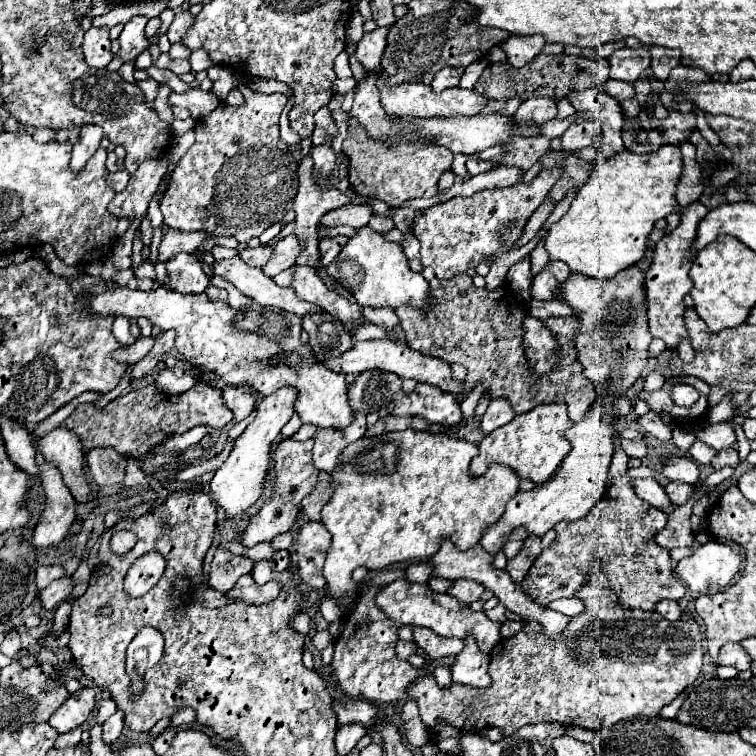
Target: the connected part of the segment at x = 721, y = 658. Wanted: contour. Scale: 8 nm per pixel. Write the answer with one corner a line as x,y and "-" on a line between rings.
728,642
720,648
720,654
716,656
716,666
734,666
738,670
750,668
750,656
740,648
736,642

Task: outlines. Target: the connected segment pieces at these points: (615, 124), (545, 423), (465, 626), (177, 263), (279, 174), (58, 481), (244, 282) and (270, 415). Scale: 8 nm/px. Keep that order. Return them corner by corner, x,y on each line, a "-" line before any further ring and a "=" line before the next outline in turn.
592,86
588,90
572,90
568,94
570,104
578,112
588,112
594,114
594,120
602,124
602,142
598,146
598,152
604,156
614,156
616,152
624,150
622,142
622,128
624,128
624,116
622,108
612,96
604,90
604,86
=
542,404
526,414
516,416
510,424
480,440
480,454
470,464
470,476
478,478
486,474
490,464
504,464
512,468
518,478
526,478
534,484
544,484
570,452
570,442
566,440
564,430
568,430
572,424
574,422
570,420
564,404
=
396,580
382,588
382,592
376,596
378,608
382,608
388,618
392,618
398,624
410,624
410,626
426,626
434,630
438,636
446,638
466,638
474,636
480,650
490,652
498,640
500,640
500,624
486,618
484,612
472,612
466,604
458,602
456,598
450,598
448,594
436,594
428,588
428,584
414,584
408,580
=
180,252
170,258
166,264
166,274
168,278
162,282
162,286
180,294
202,294
210,284
210,278
202,270
198,256
188,252
=
240,86
240,90
244,90
242,106
230,106
226,102
220,102
220,106
212,114
208,114
208,118
200,118
196,122
196,142
178,162
170,178
168,192
160,202
164,222
168,226
184,232
202,230
212,238
232,236
238,242
248,242
250,238
258,238
268,226
282,222
284,214
288,212
288,204
292,210
292,198
296,196
298,186
298,158
280,138
278,130
278,120
288,98
284,94
252,92
246,86
=
44,462
40,466
40,478
46,492
46,510
36,524
32,544
38,550
46,550
56,548
66,538
76,518
76,500
64,486
60,470
56,470
56,466
50,462
=
240,256
228,258
224,262
214,262
214,272
230,280
244,296
252,298
252,302
260,306
274,306
274,308
280,308
298,316
324,312
320,306
312,306
310,302
300,300
292,292
292,288
278,286
260,268
252,268
246,262
242,262
=
280,388
274,394
262,398
262,402
256,406
256,418
246,426
242,436
234,442
234,448
226,462
216,470
210,490
218,506
224,508
224,518
232,520
236,516
242,516
264,492
264,484
270,470
272,460
272,444
276,442
282,426
292,418
294,414
294,402
296,402
296,390
294,388

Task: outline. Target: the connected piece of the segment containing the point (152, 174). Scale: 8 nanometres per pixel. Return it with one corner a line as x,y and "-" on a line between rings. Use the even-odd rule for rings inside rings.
168,156
144,160
138,170
130,176
128,186
114,196
108,206
108,212
114,218
128,218
128,220
144,220
148,212
148,204
154,198
164,174
168,168

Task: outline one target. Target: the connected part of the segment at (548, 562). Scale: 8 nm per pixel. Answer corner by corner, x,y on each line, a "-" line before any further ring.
622,474
604,492
600,502
588,512
586,518
558,522
554,528
558,534
556,540
544,548
538,558
536,552
540,546
528,540
522,550
508,560
506,572
514,582
522,582
524,594
528,594
540,606
548,606
558,598
572,598
574,592
584,584
588,562
594,558
604,560
612,590
626,608
654,610
656,602
664,598
680,600
686,594
684,584
674,576
670,552
654,542
654,536
666,526
666,514
640,500
634,494
630,480
632,478
628,474

